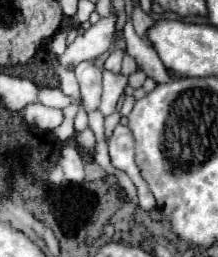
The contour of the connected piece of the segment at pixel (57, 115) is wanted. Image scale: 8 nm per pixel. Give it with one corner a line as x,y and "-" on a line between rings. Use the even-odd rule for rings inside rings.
26,105
22,109
22,117
42,131
52,131
62,123
62,111
44,105

